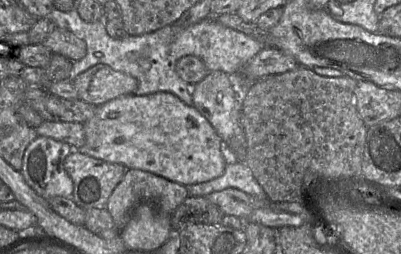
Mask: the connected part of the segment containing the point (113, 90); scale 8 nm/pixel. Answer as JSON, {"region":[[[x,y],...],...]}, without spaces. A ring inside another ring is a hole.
{"region":[[[100,63],[79,74],[72,84],[80,100],[100,106],[119,96],[134,94],[138,80]]]}

